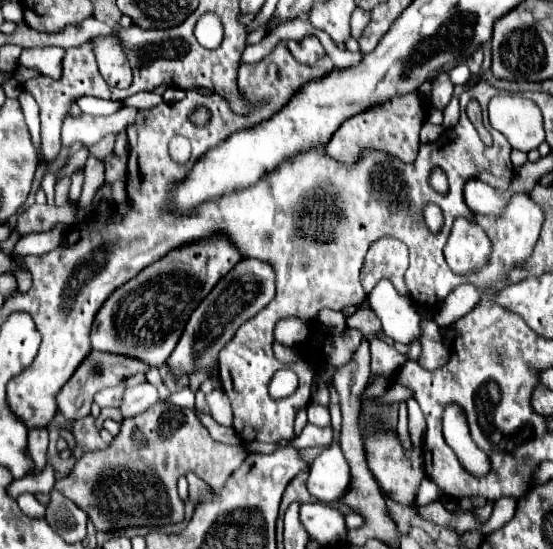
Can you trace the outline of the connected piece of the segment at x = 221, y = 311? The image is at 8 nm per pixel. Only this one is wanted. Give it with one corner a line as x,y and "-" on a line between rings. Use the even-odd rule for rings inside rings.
242,260
238,262
200,302
200,306
192,312
182,338
174,352
168,358
168,368
174,380
180,380
184,374
192,372
208,372
210,378
216,378
218,352
234,338
236,330
252,316
256,316
272,298
274,298
274,270
260,260

